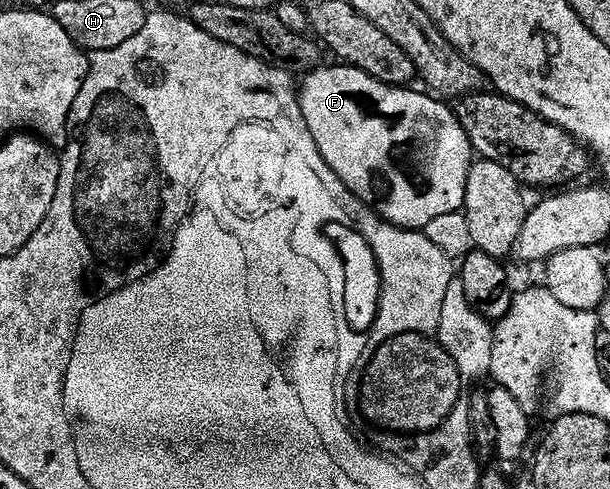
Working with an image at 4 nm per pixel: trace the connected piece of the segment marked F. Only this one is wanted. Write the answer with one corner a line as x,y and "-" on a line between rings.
324,64
322,67
312,69
302,78
301,88
299,89
299,102
301,103
301,111
305,115
305,123
309,123
313,143
317,143
317,151
321,151
321,159
325,159
325,163
333,171
333,174
341,179
341,183
347,185
347,189
355,198
371,206
384,221
388,221
390,225
395,225
398,229
423,231
426,230
427,225
433,219
437,219
441,215
460,212
465,203
465,187
467,186
467,176
473,164
473,150
469,139
465,135
465,127
459,122
458,112
452,106
450,109
447,106
450,104
446,100
440,99
430,92
422,91
423,93
418,93
415,87
386,85
377,79
373,79
365,71
355,68
354,65
334,64
327,66

